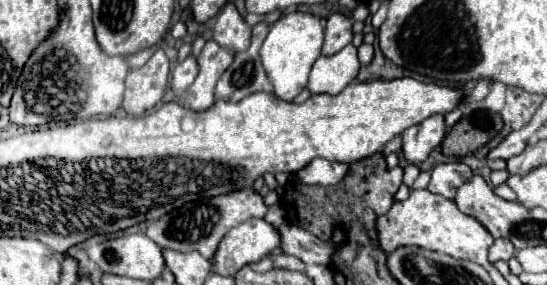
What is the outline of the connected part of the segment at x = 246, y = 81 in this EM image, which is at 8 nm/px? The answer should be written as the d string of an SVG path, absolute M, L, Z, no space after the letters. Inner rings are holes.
M258 23L252 27L252 41L246 51L236 53L232 65L224 71L216 85L216 99L226 101L240 101L242 97L264 91L272 93L272 83L260 63L258 49L268 35L268 25Z

